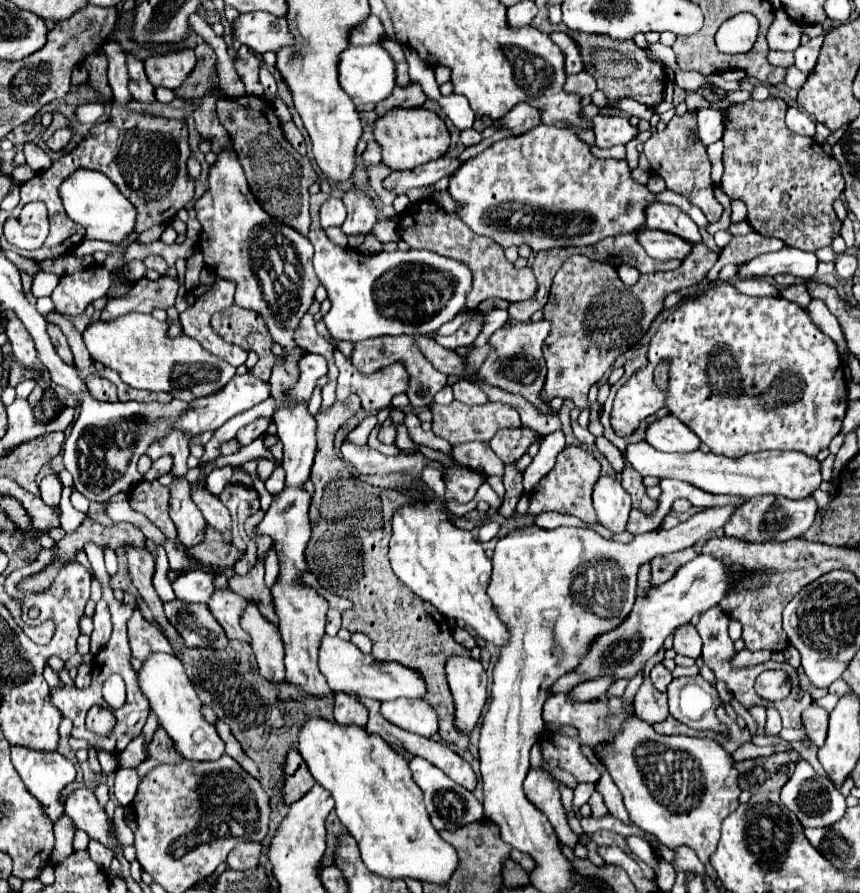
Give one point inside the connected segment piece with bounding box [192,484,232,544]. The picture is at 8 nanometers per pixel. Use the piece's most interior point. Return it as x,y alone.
216,514

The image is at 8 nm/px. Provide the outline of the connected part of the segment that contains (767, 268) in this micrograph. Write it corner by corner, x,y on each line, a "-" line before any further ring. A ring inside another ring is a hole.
782,248
778,252
760,254
748,262
738,264
738,278
760,278
760,276
778,276
792,274
798,280
810,280
816,272
818,258
812,252
798,248

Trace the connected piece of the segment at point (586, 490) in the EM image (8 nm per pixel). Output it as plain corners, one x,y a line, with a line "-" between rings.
568,446
558,454
558,460
552,470
546,474
530,493
528,512
538,516
540,512
560,512
578,516
584,522
596,522
596,512
592,508
592,490
594,482
600,476
600,462
588,450

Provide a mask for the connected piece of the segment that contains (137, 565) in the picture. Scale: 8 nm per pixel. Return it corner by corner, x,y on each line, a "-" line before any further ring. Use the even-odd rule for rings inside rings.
128,548
126,556
128,556
128,572
130,572
130,578
132,578
132,584
138,588
140,596
144,598
144,602
152,610
158,626
164,630
174,654
178,656
178,650
184,646
184,640
176,632
176,628
168,622
168,618
164,614
164,602
160,600
160,596
154,590
154,584
152,584
154,558
146,550
138,550
138,548

